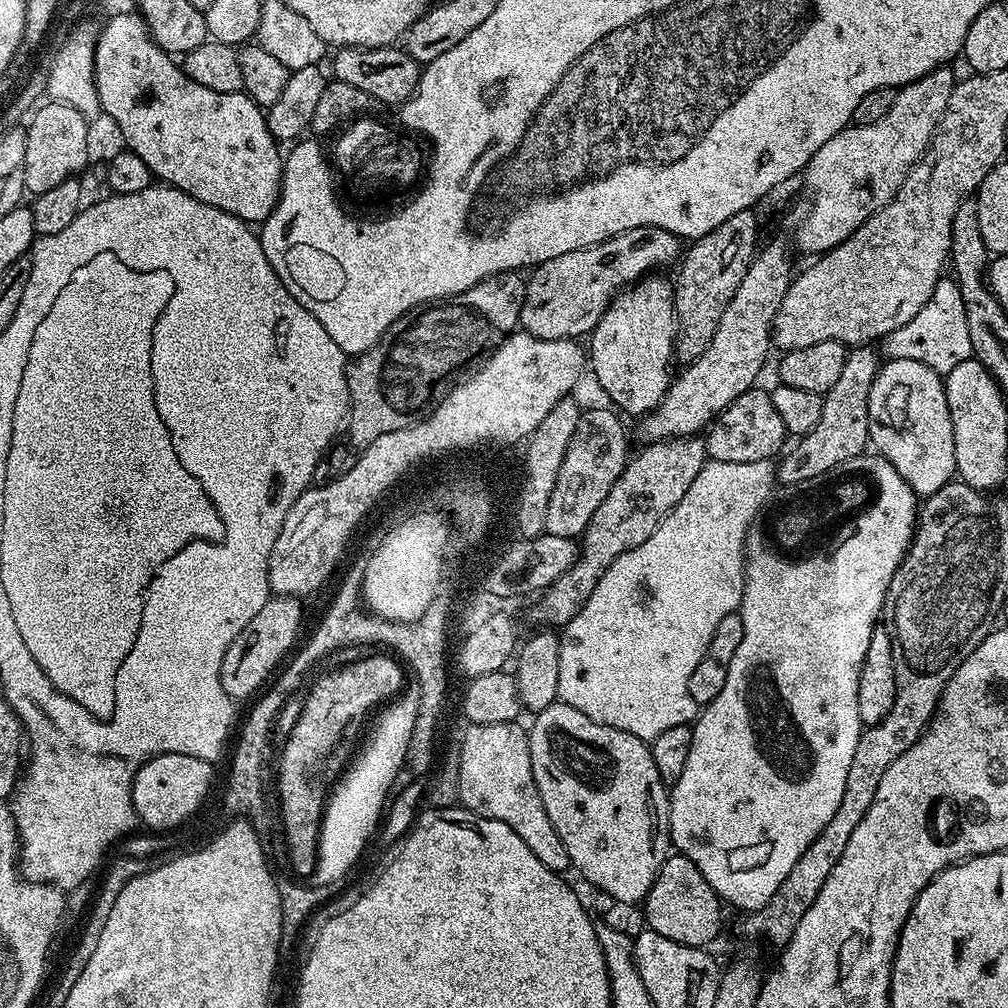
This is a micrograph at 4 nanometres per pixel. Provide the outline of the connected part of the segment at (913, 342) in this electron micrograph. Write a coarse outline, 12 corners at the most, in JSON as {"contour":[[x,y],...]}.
{"contour":[[942,276],[926,305],[881,339],[887,359],[941,376],[973,357],[965,302]]}

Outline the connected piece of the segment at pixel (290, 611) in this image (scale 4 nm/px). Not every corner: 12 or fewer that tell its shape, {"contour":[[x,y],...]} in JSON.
{"contour":[[273,595],[230,642],[222,690],[268,684],[300,632],[297,597]]}

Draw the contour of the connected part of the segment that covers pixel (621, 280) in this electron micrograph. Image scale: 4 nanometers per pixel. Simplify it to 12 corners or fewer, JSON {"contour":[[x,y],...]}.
{"contour":[[631,228],[531,269],[519,327],[587,337],[617,292],[681,256]]}

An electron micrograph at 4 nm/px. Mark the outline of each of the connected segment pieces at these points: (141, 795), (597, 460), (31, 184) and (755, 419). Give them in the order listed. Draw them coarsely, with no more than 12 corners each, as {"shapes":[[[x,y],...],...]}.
{"shapes":[[[153,756],[134,774],[148,830],[174,830],[200,808],[213,761]],[[611,407],[581,415],[545,532],[583,537],[630,459]],[[44,102],[26,124],[24,187],[50,190],[89,167],[88,123]],[[760,386],[712,421],[706,456],[772,460],[785,447],[771,391]]]}

